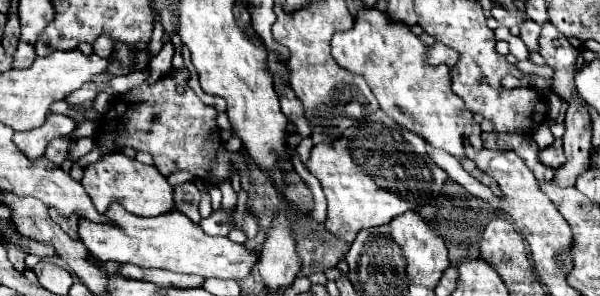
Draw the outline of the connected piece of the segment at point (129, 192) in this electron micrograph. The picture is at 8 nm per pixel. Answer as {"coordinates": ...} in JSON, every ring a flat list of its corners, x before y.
{"coordinates":[[107,153,97,163,87,165,83,171,85,175,81,179,81,185,89,193,99,213,105,213,105,209,113,201,119,201,129,213,141,217,153,217,159,213,169,212,175,207,174,188,168,183,167,177,163,177,157,171,157,167,143,165,137,159,125,157,123,153]]}

